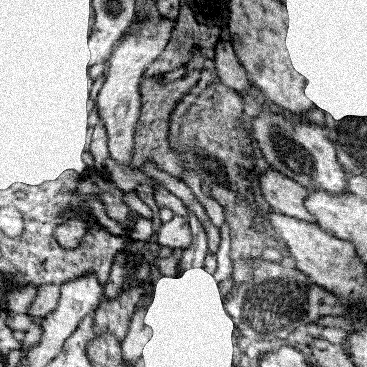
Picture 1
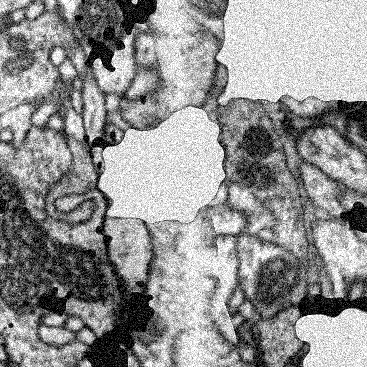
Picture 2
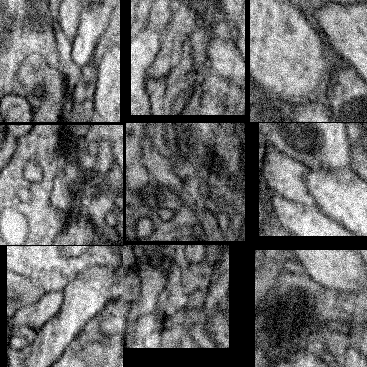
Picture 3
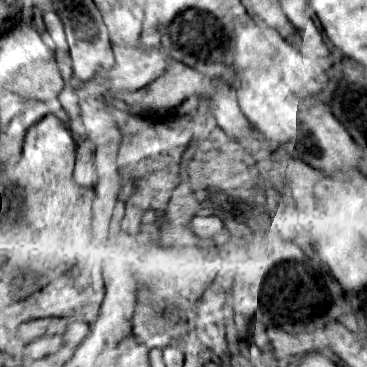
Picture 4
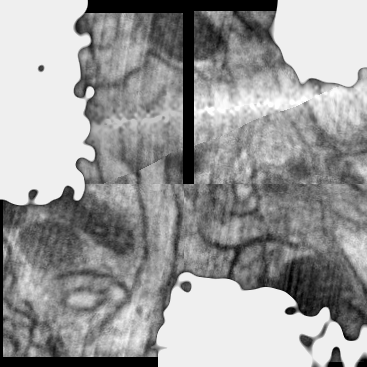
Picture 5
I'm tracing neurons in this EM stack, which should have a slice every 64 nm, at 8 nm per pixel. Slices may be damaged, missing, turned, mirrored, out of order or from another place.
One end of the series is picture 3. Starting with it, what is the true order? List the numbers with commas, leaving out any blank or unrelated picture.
3, 1, 4, 5, 2

